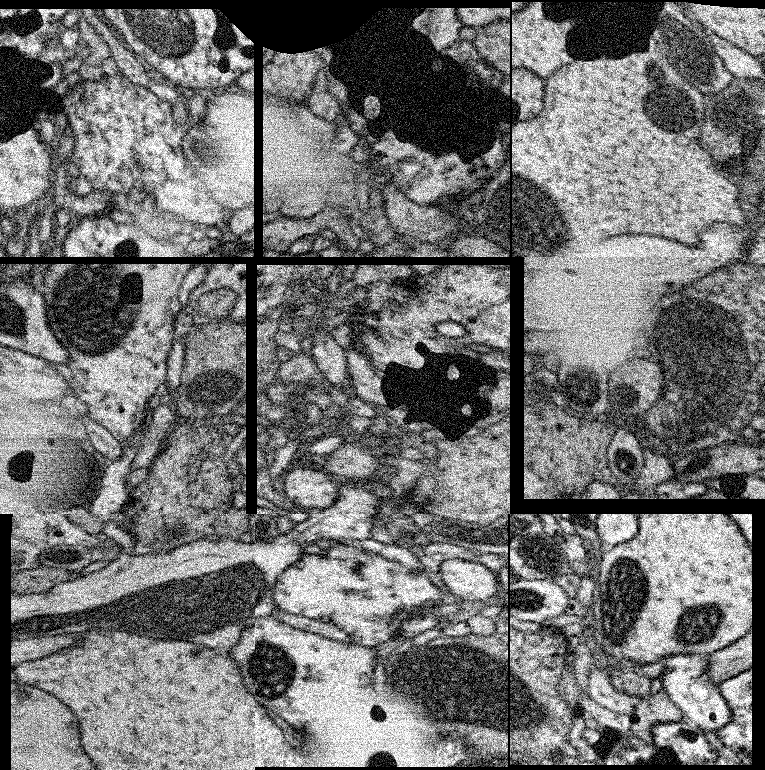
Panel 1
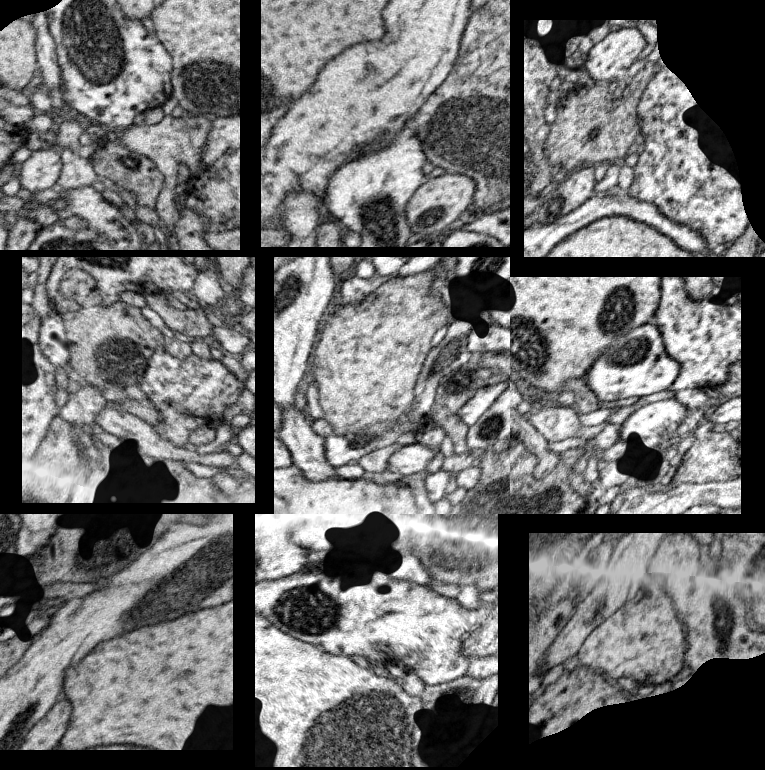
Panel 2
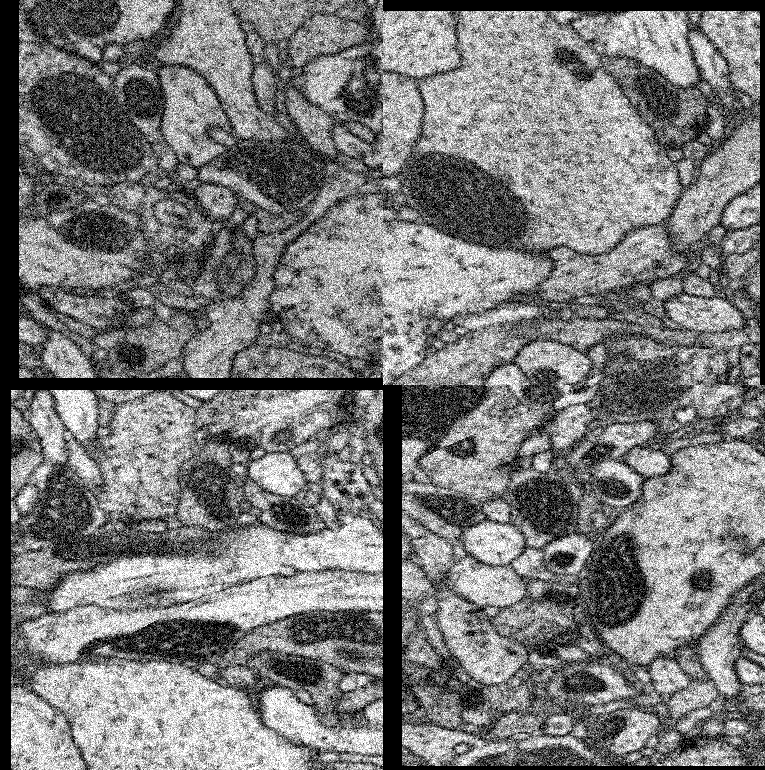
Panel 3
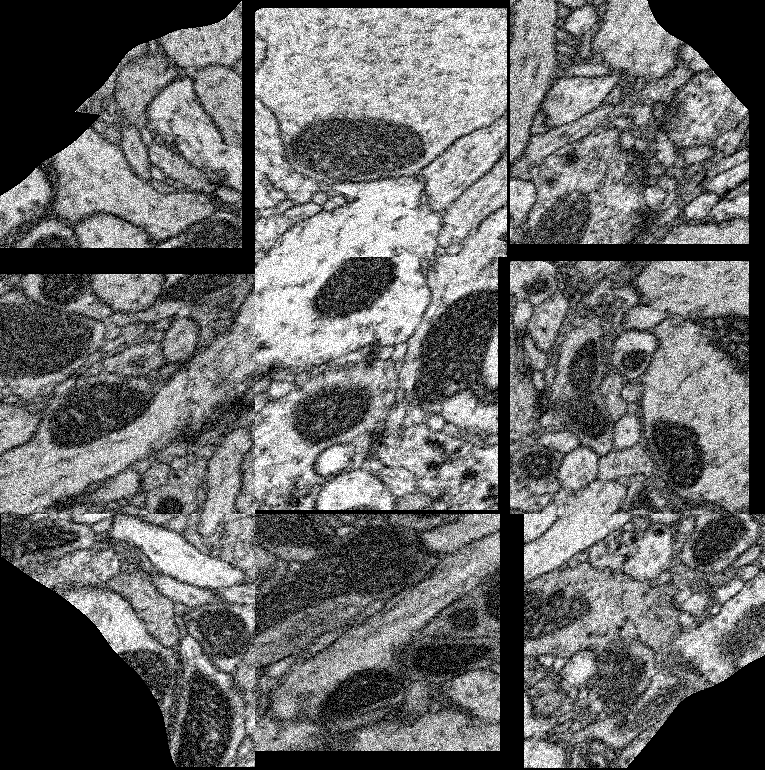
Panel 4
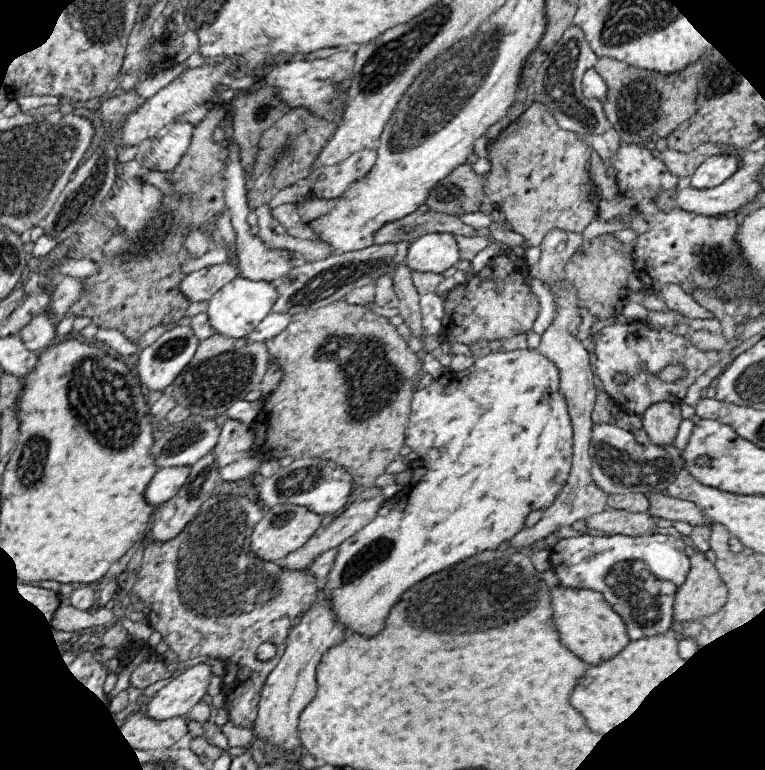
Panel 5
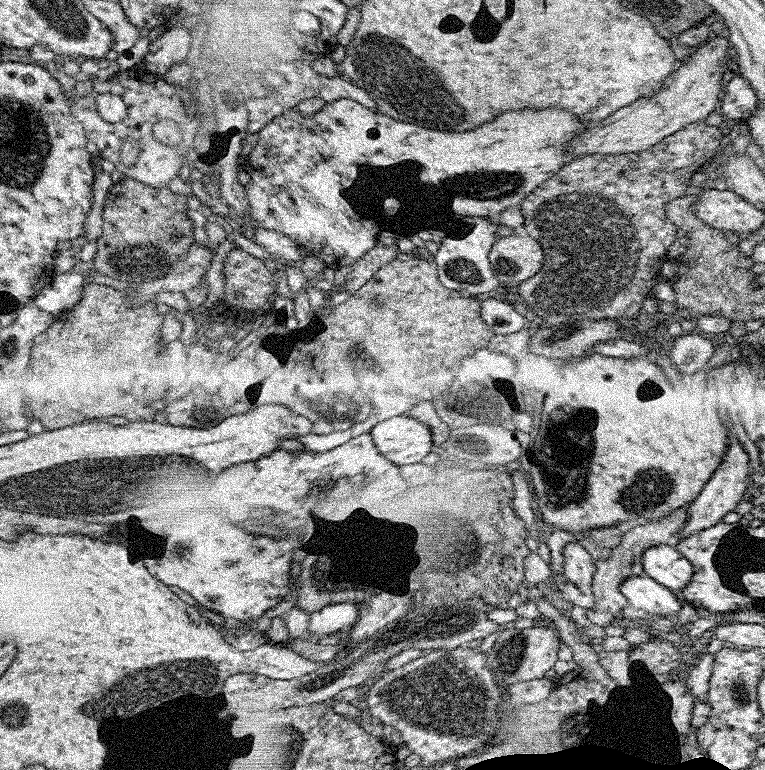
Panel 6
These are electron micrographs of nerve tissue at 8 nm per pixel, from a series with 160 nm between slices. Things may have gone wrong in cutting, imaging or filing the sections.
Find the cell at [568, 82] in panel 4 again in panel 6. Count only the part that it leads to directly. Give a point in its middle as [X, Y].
[720, 208]

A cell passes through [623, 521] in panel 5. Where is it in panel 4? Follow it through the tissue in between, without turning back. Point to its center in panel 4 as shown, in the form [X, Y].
[167, 160]

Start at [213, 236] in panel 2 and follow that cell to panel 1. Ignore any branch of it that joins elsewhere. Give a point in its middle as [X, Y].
[535, 343]

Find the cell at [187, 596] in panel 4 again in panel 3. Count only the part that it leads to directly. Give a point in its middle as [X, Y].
[51, 428]

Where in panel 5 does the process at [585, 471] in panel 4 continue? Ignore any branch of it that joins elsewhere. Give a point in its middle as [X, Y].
[240, 305]

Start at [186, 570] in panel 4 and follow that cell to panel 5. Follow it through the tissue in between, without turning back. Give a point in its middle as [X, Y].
[743, 187]

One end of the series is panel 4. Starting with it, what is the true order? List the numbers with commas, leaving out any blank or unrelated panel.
4, 3, 5, 6, 1, 2

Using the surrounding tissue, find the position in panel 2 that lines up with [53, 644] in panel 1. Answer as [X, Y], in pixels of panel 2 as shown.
[73, 698]

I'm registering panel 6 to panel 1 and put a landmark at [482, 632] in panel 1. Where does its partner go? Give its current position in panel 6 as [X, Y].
[410, 482]

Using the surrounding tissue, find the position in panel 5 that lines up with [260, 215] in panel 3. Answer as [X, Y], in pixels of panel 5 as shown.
[616, 426]

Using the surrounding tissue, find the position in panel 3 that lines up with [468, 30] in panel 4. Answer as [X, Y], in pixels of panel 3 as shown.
[638, 162]

